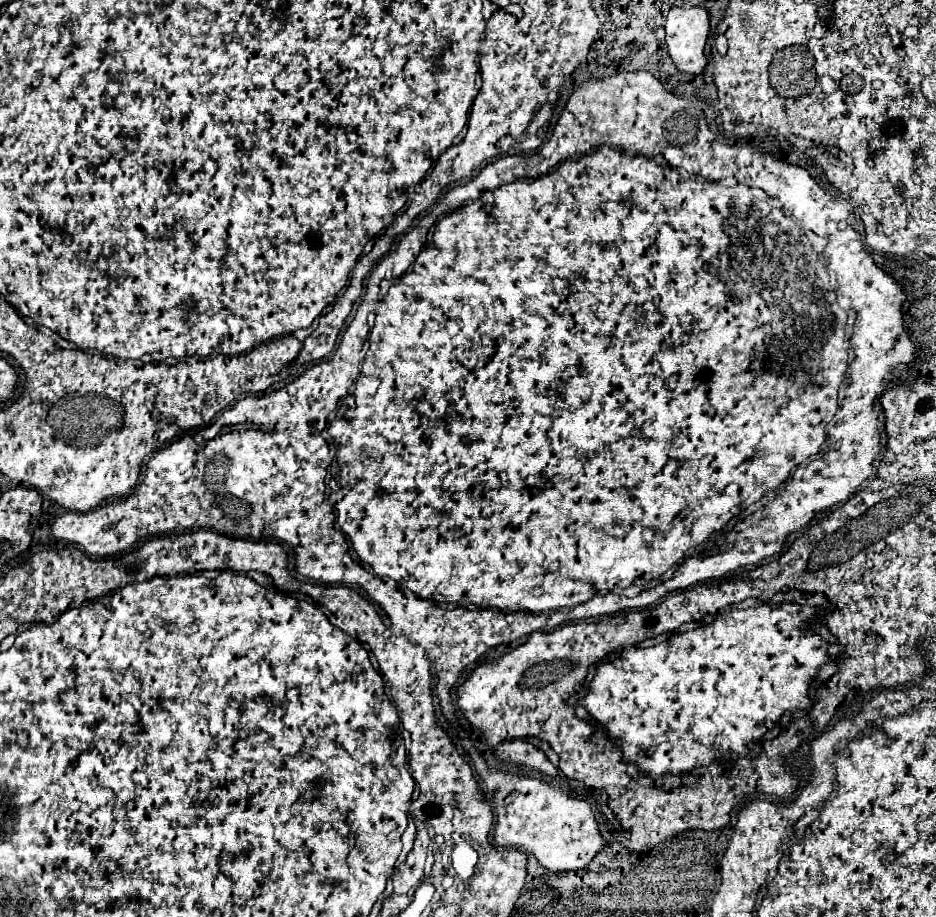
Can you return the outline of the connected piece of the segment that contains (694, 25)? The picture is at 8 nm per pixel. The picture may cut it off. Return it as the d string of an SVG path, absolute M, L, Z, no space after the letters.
M699 6L671 8L667 22L669 56L681 72L701 74L707 66L705 44L709 38L709 14Z

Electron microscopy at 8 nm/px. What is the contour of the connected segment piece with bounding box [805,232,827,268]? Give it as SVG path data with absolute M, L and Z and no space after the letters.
M805 232L805 234L807 234L807 238L809 238L813 250L815 250L817 254L821 254L821 264L827 268L825 258L823 258L823 250L825 250L825 246L827 246L827 238L825 238L825 236L815 236L815 234L811 234L811 232Z

